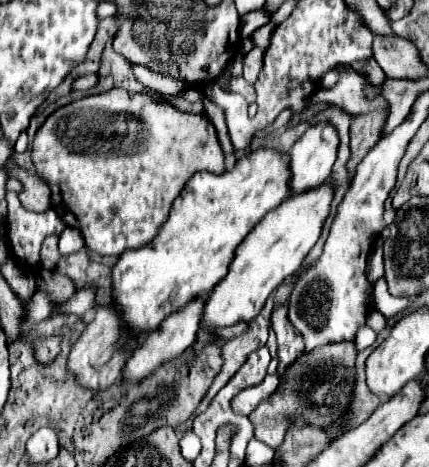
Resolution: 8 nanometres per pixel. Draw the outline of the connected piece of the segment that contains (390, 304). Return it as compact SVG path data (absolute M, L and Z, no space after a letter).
M379 278L379 280L375 282L375 292L373 292L373 294L375 294L375 304L373 304L373 308L375 308L377 312L381 312L385 318L391 318L391 316L395 316L397 312L403 312L403 310L409 306L409 302L411 302L411 300L407 300L407 298L395 298L395 296L391 296L383 278Z

